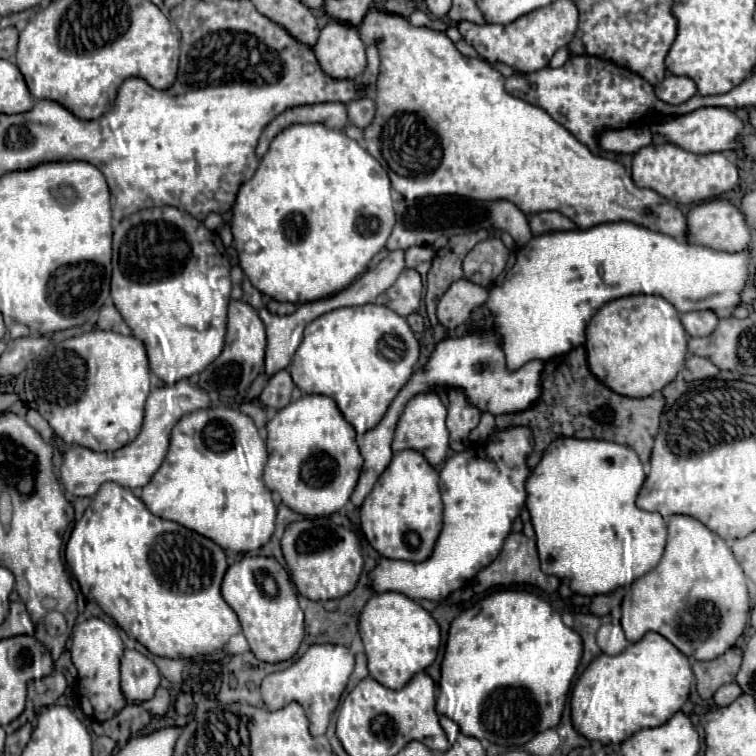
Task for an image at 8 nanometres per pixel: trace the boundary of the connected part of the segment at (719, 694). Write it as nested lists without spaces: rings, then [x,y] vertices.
[[[731,682],[731,684],[725,684],[725,686],[721,686],[717,692],[715,692],[715,704],[717,706],[723,706],[723,704],[731,704],[737,696],[741,696],[741,688],[739,688],[739,684],[735,684],[735,682]]]

